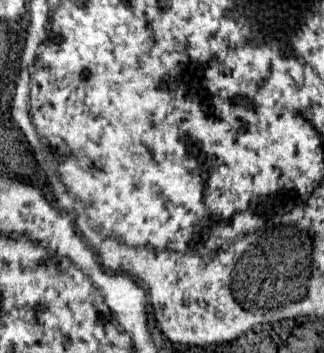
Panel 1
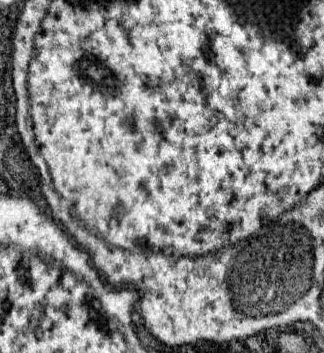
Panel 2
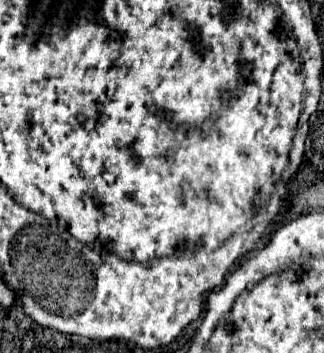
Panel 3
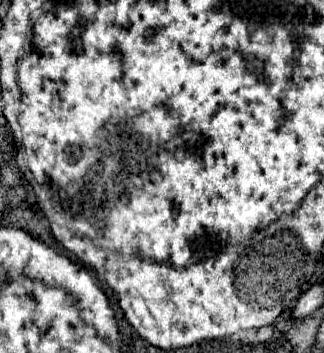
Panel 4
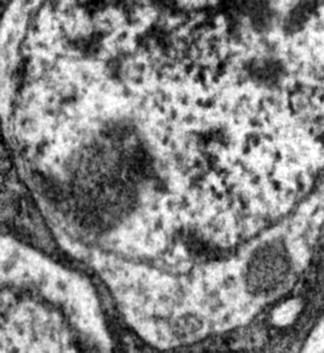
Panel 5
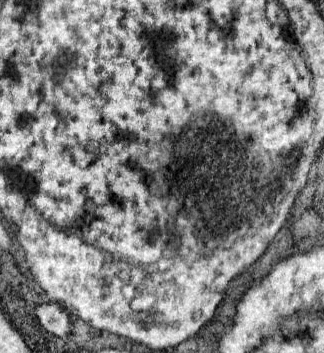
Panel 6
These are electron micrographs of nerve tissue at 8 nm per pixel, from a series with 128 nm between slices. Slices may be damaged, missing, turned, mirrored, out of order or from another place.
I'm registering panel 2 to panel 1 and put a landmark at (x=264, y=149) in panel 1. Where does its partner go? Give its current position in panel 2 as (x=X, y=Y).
(x=264, y=149)

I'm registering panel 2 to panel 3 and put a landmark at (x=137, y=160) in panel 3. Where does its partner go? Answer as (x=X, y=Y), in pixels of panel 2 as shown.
(x=186, y=160)

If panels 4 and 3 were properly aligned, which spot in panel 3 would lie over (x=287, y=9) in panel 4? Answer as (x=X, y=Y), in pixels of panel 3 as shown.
(x=36, y=9)

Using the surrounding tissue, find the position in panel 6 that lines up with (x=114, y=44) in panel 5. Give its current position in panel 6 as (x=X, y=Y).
(x=209, y=44)

